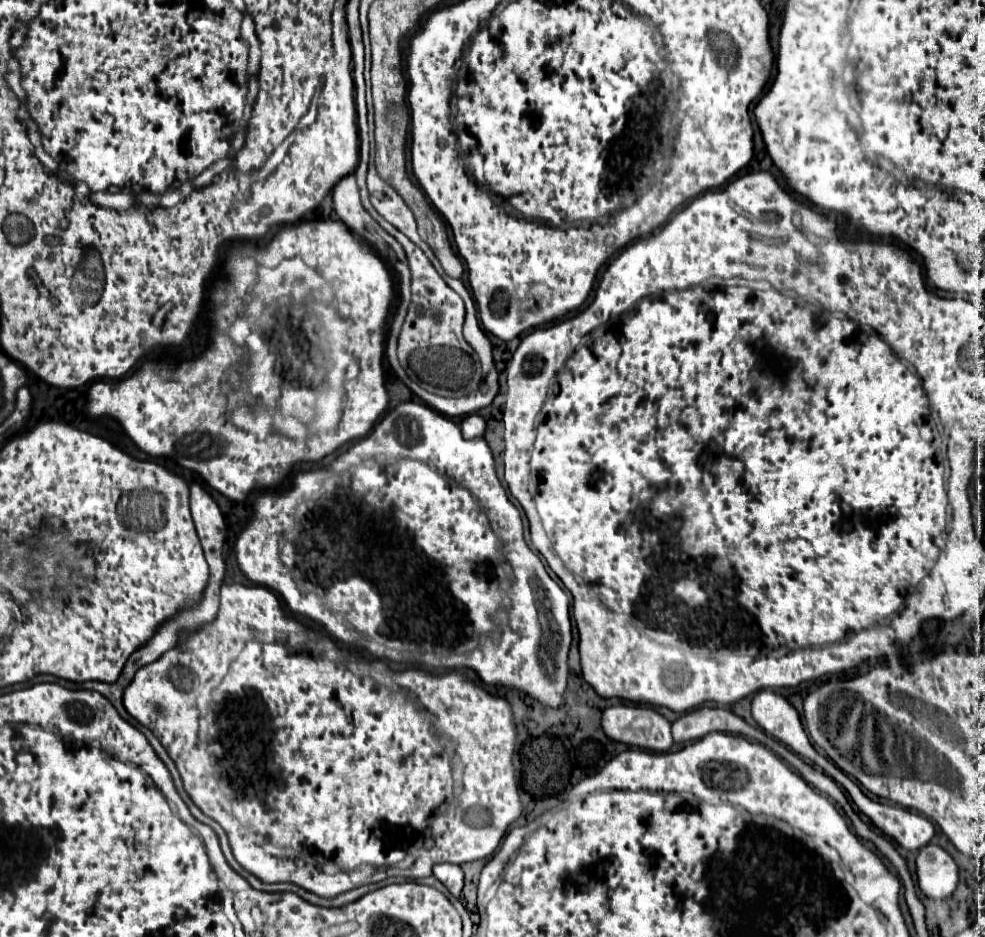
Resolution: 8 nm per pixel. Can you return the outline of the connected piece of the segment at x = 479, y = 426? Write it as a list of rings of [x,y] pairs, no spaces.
[[[468,415],[462,423],[460,423],[462,435],[464,439],[476,439],[476,437],[484,437],[486,433],[486,421],[480,415]]]

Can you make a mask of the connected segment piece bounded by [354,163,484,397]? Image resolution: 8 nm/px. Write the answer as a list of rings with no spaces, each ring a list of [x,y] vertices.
[[[358,163],[354,175],[358,179],[360,195],[362,195],[362,205],[370,215],[376,215],[376,221],[392,235],[396,241],[406,249],[408,257],[408,267],[412,271],[412,303],[408,309],[406,323],[400,333],[400,343],[398,343],[398,359],[406,373],[410,375],[412,381],[416,381],[422,389],[440,395],[440,397],[466,397],[474,393],[480,383],[482,383],[482,369],[480,369],[480,359],[476,351],[466,343],[462,335],[464,327],[464,301],[456,291],[452,291],[444,279],[436,273],[432,263],[426,259],[426,255],[400,231],[396,231],[390,223],[384,221],[382,215],[376,213],[368,199],[368,189],[366,189],[366,167],[368,163]]]

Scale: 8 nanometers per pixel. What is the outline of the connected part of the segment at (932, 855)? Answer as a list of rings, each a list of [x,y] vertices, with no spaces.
[[[926,845],[916,859],[920,891],[930,899],[948,899],[958,887],[958,865],[938,845]]]

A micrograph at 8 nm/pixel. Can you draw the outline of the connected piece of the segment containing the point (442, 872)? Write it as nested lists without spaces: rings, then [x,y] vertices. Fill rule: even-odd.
[[[440,863],[434,867],[434,877],[454,895],[460,897],[464,889],[464,871],[460,865],[450,865],[450,863]]]

